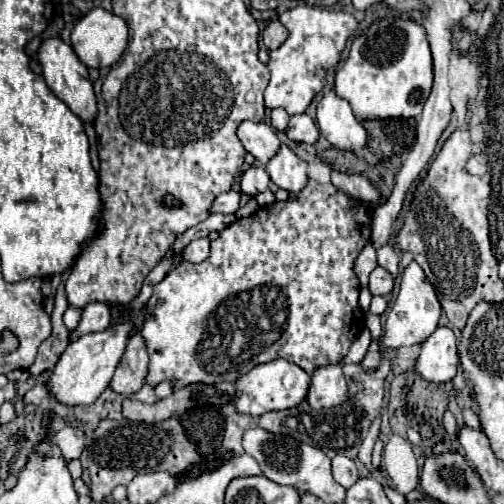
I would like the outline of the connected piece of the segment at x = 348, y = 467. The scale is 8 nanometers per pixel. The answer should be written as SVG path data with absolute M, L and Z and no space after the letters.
M334 457L332 459L332 475L334 479L342 485L342 487L352 487L356 481L358 481L358 469L356 469L356 463L348 457Z

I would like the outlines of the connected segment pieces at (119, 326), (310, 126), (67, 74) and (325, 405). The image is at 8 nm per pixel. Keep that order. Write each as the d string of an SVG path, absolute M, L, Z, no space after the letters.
M124 317L122 321L114 323L102 333L90 333L80 337L78 341L72 341L66 351L60 355L58 363L54 365L50 377L48 377L48 393L56 397L64 405L92 405L100 393L108 387L116 363L120 363L124 355L124 347L128 343L128 333L132 329L132 321Z
M306 113L292 115L286 135L290 141L296 141L296 143L316 143L318 141L318 127L316 127L314 119Z
M60 37L44 39L40 43L40 49L38 49L38 61L42 65L44 81L52 89L52 93L58 99L62 99L64 103L68 103L68 107L82 121L92 123L92 119L96 117L96 97L94 97L94 89L92 89L92 83L88 79L88 69L84 67L84 63L80 63L80 59L76 59L76 53L72 51L72 47L68 43L64 43Z
M342 365L320 367L312 375L308 391L308 403L312 409L330 409L348 401L348 385L342 373Z

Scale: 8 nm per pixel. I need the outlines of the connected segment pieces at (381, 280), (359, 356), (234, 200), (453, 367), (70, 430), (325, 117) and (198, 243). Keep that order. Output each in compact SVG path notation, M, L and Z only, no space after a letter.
M376 267L370 273L370 285L368 285L368 289L370 289L372 295L382 295L384 297L384 295L388 295L392 291L392 287L394 287L394 277L386 269Z
M364 327L360 335L354 339L354 343L350 345L350 351L344 357L344 363L360 363L368 351L368 345L370 345L370 331Z
M228 191L228 193L222 193L214 199L210 213L236 213L238 207L240 207L240 193Z
M438 327L424 343L416 361L416 371L430 383L448 383L458 371L456 335L450 327Z
M64 427L58 433L48 437L50 445L56 445L62 451L62 457L66 463L70 463L72 459L78 459L84 445L86 445L86 435L84 431L76 429L76 427Z
M334 91L324 93L316 109L316 121L320 133L336 149L360 153L366 147L366 129L354 117L348 101L334 95Z
M208 237L196 239L196 241L192 241L192 243L184 249L184 261L202 263L208 255L210 255L210 239L208 239Z

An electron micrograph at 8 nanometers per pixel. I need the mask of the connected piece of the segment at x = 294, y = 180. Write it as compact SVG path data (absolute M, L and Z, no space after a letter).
M282 145L276 157L272 157L266 165L270 179L290 193L300 193L308 183L308 163L300 159L288 145Z

